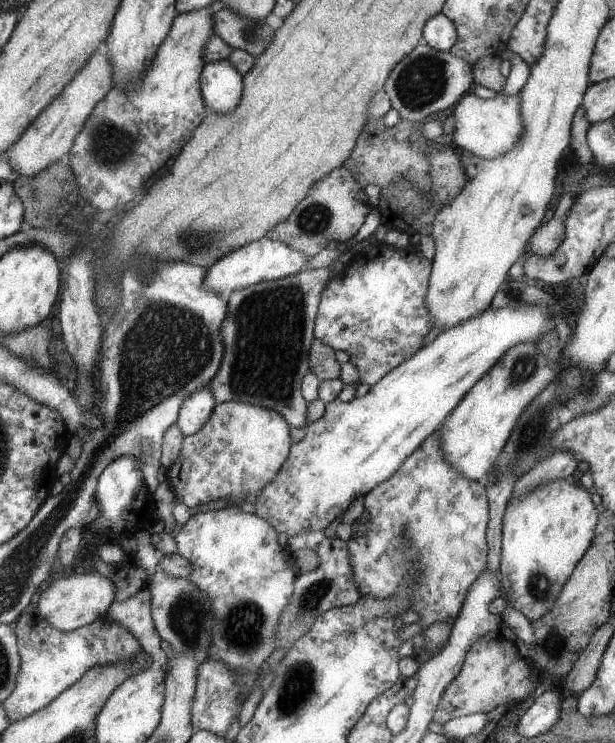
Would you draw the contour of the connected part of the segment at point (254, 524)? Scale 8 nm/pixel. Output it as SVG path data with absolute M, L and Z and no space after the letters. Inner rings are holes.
M234 506L222 508L219 510L209 510L203 513L197 513L186 522L173 534L175 542L178 547L178 554L186 557L193 566L193 571L188 579L190 579L196 586L200 587L203 591L206 591L211 598L213 606L213 642L209 646L209 659L220 661L228 664L228 668L232 669L235 673L241 675L249 673L250 671L257 671L262 664L268 660L268 657L276 648L275 638L277 637L277 624L281 620L282 609L288 604L290 597L293 596L293 584L297 580L299 574L289 567L289 556L292 554L287 544L286 546L280 546L278 543L277 529L269 523L266 519L256 513L245 513L241 510L240 506Z

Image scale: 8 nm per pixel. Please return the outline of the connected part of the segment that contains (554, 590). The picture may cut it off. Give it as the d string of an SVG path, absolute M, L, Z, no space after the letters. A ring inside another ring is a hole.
M562 479L560 481L549 482L548 485L542 485L538 489L530 491L524 498L518 499L517 497L512 497L508 506L506 507L506 512L503 516L502 532L501 532L501 557L499 566L499 576L501 580L501 588L505 594L505 600L512 605L521 615L524 615L530 622L538 621L545 616L546 613L550 612L550 609L554 606L557 598L561 594L561 590L566 584L566 581L575 572L577 565L580 564L580 560L585 556L586 552L593 544L593 538L596 536L596 528L598 524L598 510L596 506L592 504L592 498L590 494L586 492L586 489L578 488L578 485L572 484L570 486L570 480Z

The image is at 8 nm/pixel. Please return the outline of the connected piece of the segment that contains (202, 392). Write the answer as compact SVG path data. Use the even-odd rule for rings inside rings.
M200 389L198 392L192 393L182 404L176 422L184 436L200 430L209 421L210 415L217 405L210 389Z

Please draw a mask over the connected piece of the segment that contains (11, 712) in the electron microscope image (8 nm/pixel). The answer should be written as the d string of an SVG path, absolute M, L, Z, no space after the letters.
M30 609L14 622L14 626L21 665L13 691L3 700L11 722L24 720L44 709L95 666L109 665L142 653L140 640L108 616L76 630L62 632Z

